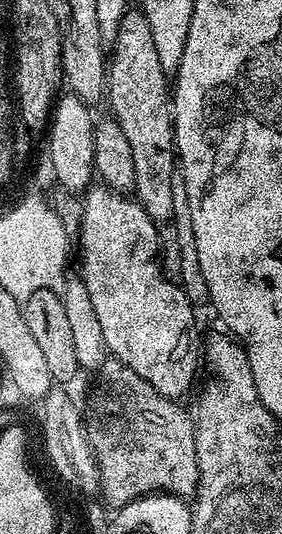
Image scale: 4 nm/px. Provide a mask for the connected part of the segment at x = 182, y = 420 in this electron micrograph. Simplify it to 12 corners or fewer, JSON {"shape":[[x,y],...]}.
{"shape":[[123,361],[96,371],[86,434],[113,507],[193,498],[194,417]]}

